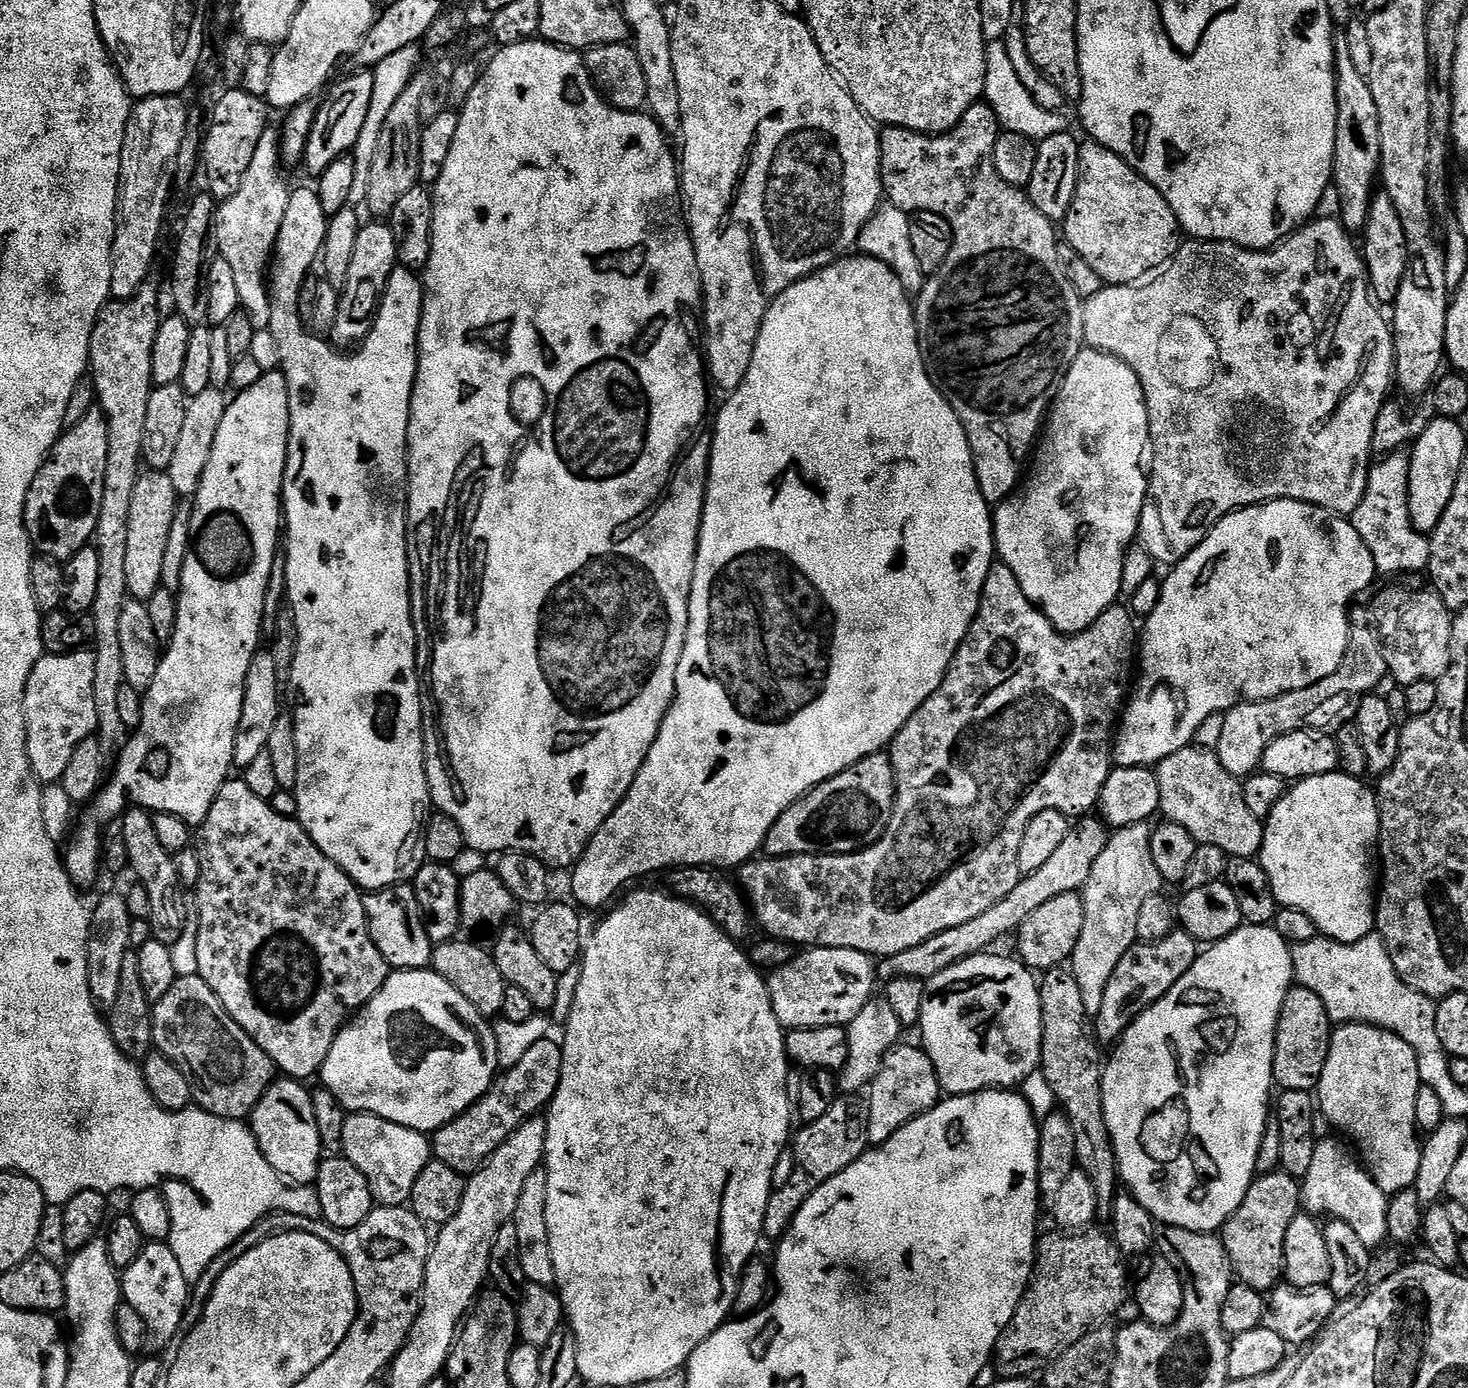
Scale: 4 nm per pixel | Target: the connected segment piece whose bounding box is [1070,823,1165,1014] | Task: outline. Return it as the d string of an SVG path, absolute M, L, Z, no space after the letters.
M1143 823L1115 829L1108 837L1106 850L1102 850L1102 858L1094 862L1094 870L1090 870L1090 878L1083 886L1082 938L1078 938L1070 961L1070 971L1082 990L1082 1002L1086 1002L1089 1014L1102 1010L1102 994L1106 994L1106 982L1110 982L1114 966L1118 966L1122 954L1137 943L1138 914L1142 914L1142 906L1146 906L1150 898L1161 895L1164 887L1152 853L1152 828Z

